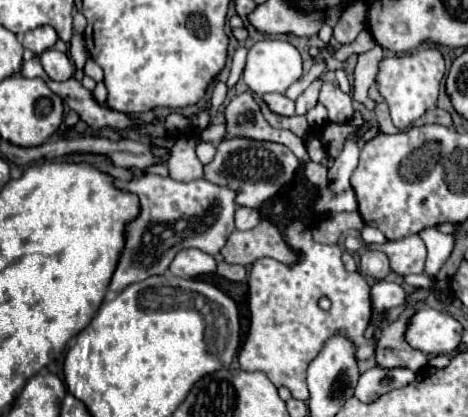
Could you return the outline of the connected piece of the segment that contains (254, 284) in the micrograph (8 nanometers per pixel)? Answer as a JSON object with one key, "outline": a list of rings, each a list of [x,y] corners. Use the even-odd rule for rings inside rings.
{"outline":[[[301,219],[287,225],[287,241],[301,255],[295,265],[283,265],[273,259],[255,261],[249,275],[249,311],[251,325],[247,339],[239,351],[243,371],[261,371],[277,387],[285,385],[295,399],[309,397],[305,371],[311,359],[321,351],[323,341],[333,333],[343,333],[359,349],[357,359],[373,353],[373,339],[365,339],[367,325],[373,315],[369,283],[361,273],[347,273],[341,263],[341,249],[313,241],[311,229]],[[321,295],[331,299],[331,309],[321,311],[317,301]]]}

